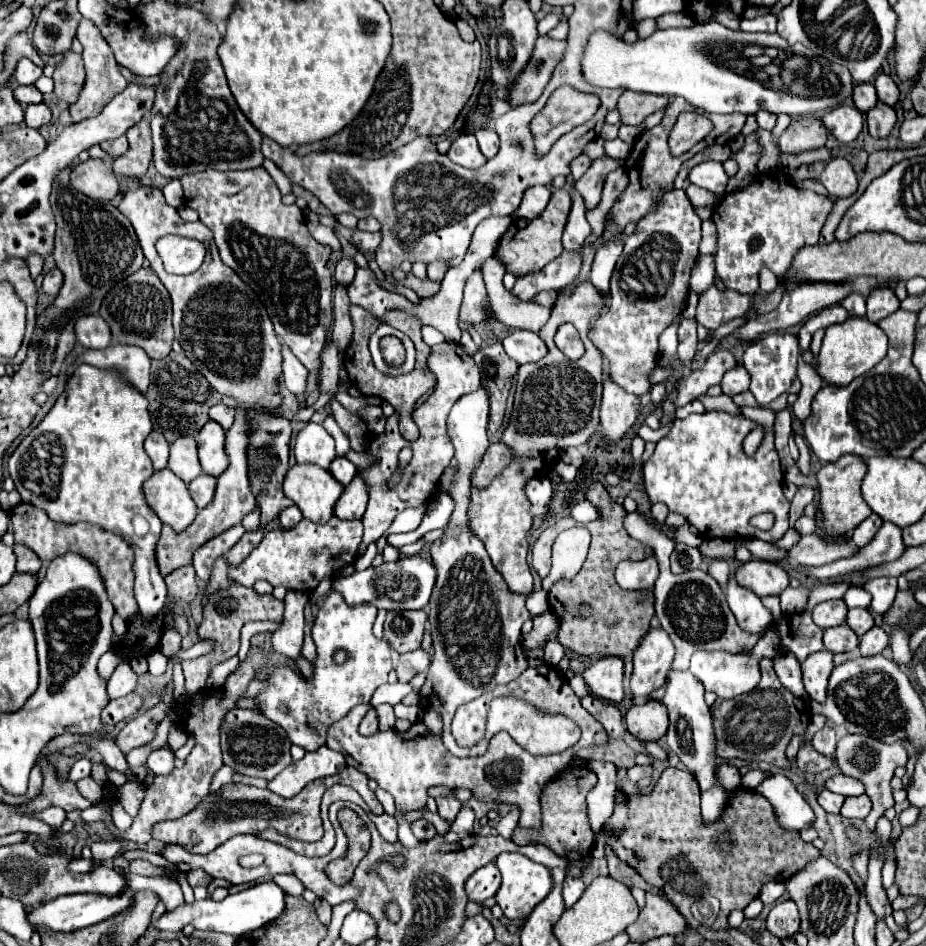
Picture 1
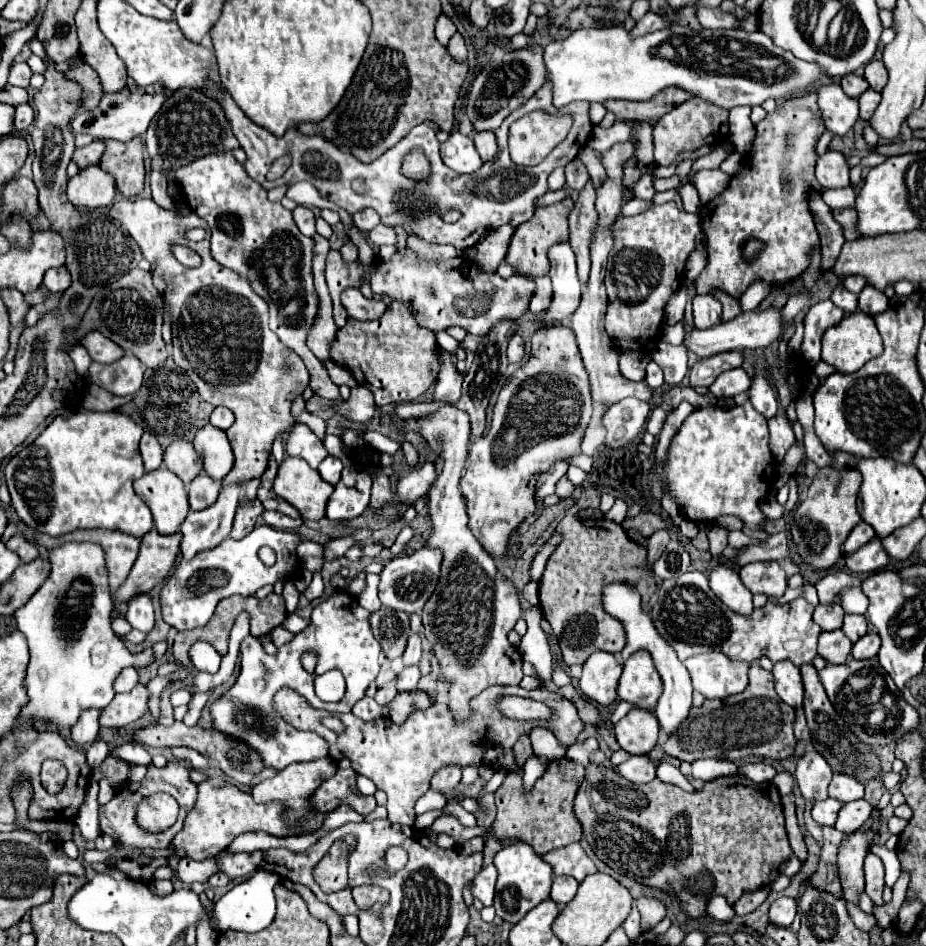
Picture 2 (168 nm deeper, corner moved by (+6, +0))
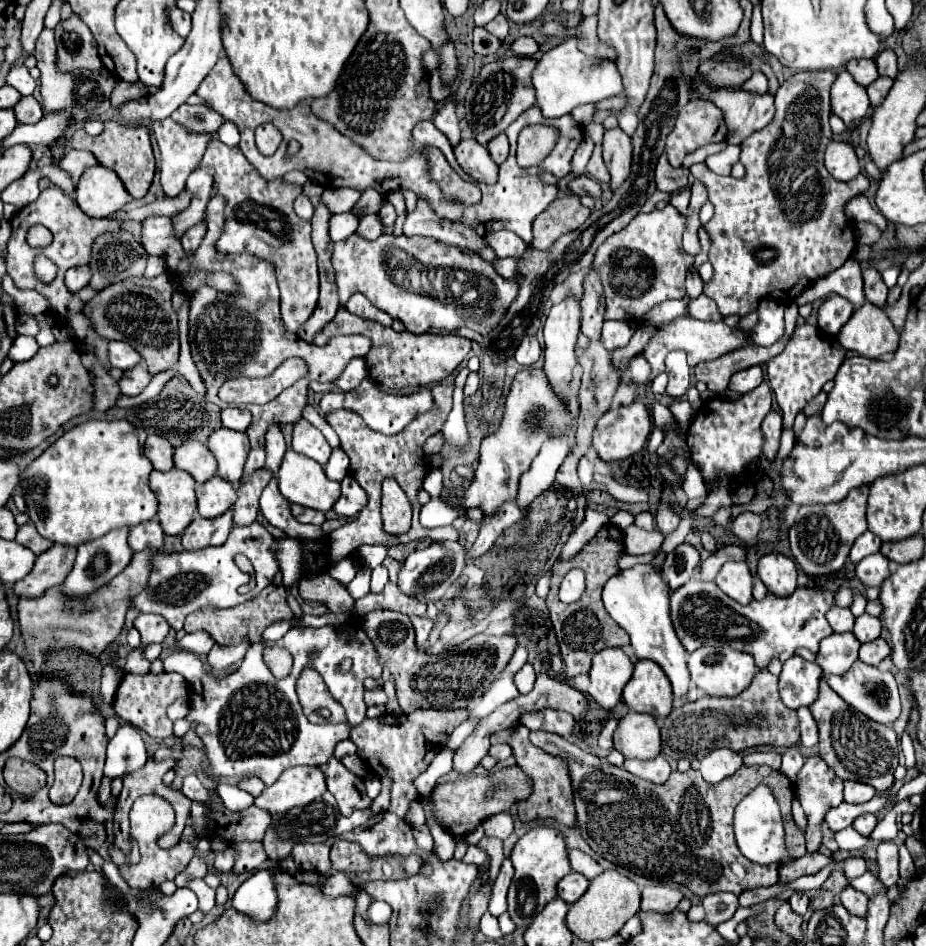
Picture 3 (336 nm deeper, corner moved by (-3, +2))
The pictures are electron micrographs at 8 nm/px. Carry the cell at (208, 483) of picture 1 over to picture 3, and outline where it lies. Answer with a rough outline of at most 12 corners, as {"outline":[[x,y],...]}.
{"outline":[[219,476],[197,486],[203,518],[215,518],[235,504],[237,490]]}

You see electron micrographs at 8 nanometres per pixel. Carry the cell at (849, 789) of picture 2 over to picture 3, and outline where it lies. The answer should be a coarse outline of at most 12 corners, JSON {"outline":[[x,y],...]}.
{"outline":[[845,780],[845,802],[869,802],[873,786]]}

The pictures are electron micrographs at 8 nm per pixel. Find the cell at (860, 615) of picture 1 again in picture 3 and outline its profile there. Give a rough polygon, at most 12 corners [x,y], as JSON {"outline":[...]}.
{"outline":[[869,614],[855,620],[853,634],[871,642],[881,634],[881,620]]}

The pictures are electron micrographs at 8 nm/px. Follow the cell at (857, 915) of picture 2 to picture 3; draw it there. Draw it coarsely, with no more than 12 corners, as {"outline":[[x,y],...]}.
{"outline":[[853,886],[843,890],[841,904],[865,918],[867,896]]}

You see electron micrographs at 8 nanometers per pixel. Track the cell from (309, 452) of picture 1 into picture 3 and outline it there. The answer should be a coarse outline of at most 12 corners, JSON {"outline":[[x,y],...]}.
{"outline":[[303,418],[293,426],[293,450],[317,460],[329,460],[331,446]]}

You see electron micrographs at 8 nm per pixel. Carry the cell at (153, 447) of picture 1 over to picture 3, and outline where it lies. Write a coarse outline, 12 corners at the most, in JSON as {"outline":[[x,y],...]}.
{"outline":[[151,434],[143,452],[155,470],[171,470],[173,446]]}

